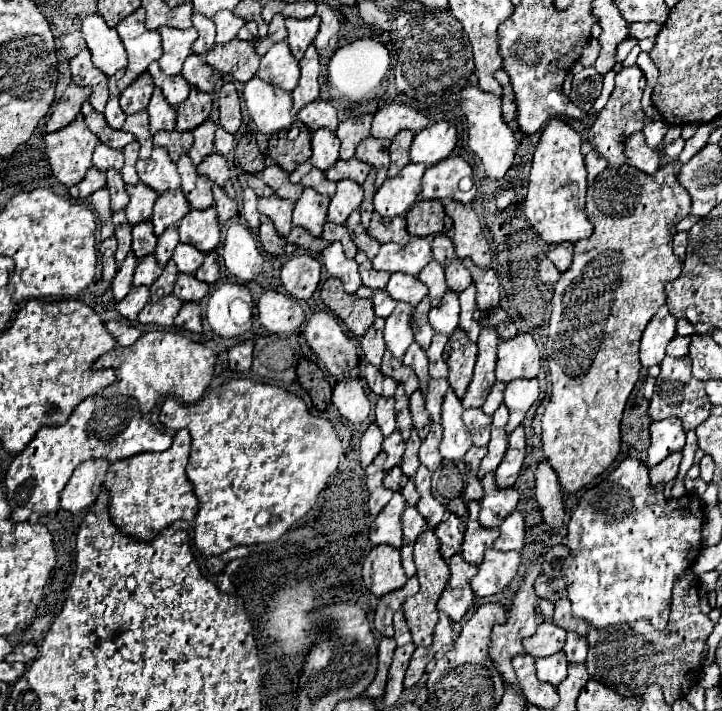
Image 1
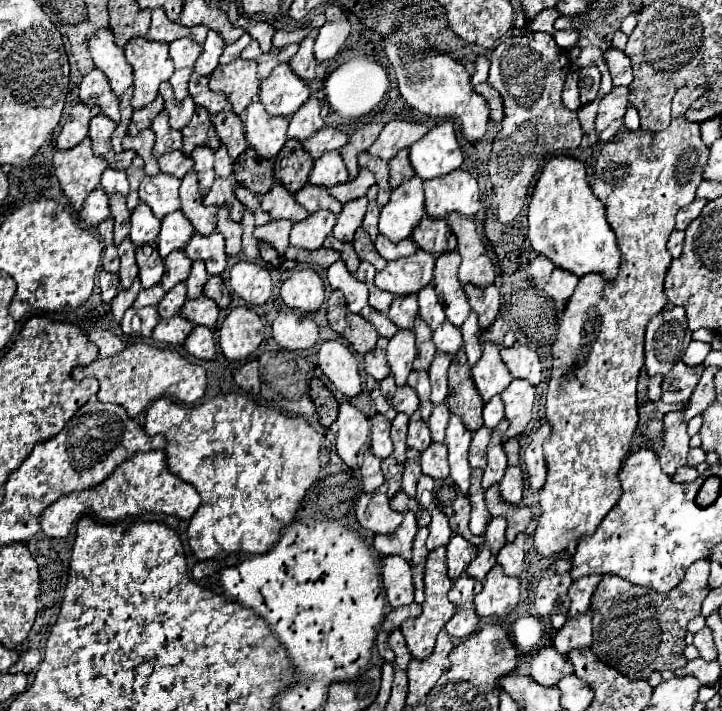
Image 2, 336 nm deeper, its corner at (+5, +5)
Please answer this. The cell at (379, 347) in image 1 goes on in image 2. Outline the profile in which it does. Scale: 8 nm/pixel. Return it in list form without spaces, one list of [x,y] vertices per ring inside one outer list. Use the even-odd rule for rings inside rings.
[[[378,338],[376,348],[372,352],[364,354],[364,372],[374,376],[376,380],[382,380],[390,374],[390,368],[388,368],[388,362],[386,362],[386,346],[388,346],[388,340]]]

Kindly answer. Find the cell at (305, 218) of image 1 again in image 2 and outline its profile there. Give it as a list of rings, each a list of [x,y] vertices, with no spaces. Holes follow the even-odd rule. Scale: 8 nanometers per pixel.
[[[318,210],[292,226],[290,244],[304,250],[316,250],[322,246],[324,238],[332,234],[334,224],[336,224],[336,214],[328,210]]]

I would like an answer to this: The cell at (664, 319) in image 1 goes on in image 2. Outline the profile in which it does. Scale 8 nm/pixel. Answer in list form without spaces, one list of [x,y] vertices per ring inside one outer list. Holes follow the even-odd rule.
[[[676,306],[672,310],[662,310],[660,314],[656,314],[646,326],[646,372],[650,376],[666,374],[674,366],[674,362],[682,358],[690,340],[692,340],[692,330],[688,330],[682,306]]]

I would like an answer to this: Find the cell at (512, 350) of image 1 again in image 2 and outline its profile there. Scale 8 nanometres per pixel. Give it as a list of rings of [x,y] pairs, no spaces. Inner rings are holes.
[[[528,346],[500,348],[500,356],[508,366],[512,378],[522,378],[528,380],[530,384],[538,384],[542,380],[542,364],[532,348]]]

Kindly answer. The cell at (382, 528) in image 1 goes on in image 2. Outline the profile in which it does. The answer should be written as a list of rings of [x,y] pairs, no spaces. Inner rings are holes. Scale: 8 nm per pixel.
[[[412,512],[404,514],[404,522],[392,532],[392,534],[376,534],[374,536],[374,548],[382,554],[398,554],[406,560],[412,558],[412,540],[418,532],[416,516]]]

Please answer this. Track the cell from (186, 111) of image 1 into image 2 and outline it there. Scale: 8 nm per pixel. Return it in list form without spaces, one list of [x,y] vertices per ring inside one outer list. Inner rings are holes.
[[[198,108],[196,114],[192,116],[192,120],[188,122],[188,126],[184,126],[182,130],[182,152],[186,156],[190,156],[190,152],[196,146],[210,146],[210,148],[218,148],[220,140],[214,132],[212,126],[212,114],[204,108]]]

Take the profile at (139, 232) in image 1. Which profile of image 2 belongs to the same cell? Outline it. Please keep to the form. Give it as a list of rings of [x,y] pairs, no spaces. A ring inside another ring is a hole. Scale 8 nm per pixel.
[[[156,244],[138,246],[136,248],[136,262],[140,266],[138,278],[142,282],[142,288],[150,288],[160,282],[160,278],[164,274],[164,264],[162,264],[162,258],[156,250]]]

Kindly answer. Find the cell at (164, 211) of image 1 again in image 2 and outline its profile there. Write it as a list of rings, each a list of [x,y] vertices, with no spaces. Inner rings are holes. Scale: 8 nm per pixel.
[[[180,210],[166,214],[162,218],[162,228],[158,236],[158,254],[166,258],[172,250],[182,250],[190,240],[192,232],[192,224],[188,222],[188,218],[184,218]]]

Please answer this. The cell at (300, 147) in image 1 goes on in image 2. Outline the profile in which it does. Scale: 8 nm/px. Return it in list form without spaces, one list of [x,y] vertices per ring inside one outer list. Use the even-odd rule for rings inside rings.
[[[288,140],[284,150],[274,158],[274,178],[294,194],[308,182],[312,164],[314,160],[302,148],[300,140]]]

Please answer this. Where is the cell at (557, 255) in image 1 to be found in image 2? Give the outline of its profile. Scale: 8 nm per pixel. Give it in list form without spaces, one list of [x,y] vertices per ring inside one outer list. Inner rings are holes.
[[[554,268],[552,278],[550,278],[550,282],[546,284],[544,290],[546,290],[546,294],[548,294],[550,298],[560,300],[560,302],[566,302],[566,300],[572,296],[576,284],[578,284],[576,274],[568,274],[568,270]]]

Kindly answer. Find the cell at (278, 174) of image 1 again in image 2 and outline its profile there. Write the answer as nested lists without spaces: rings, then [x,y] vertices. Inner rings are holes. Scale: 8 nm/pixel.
[[[278,182],[268,194],[262,196],[262,210],[268,212],[274,220],[288,218],[292,222],[300,222],[308,216],[308,212],[294,200],[294,196],[288,190],[284,190],[284,186],[280,186]]]

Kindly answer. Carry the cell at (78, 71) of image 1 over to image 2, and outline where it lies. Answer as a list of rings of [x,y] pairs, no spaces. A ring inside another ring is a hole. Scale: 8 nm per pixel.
[[[94,68],[82,78],[80,84],[80,100],[88,104],[98,104],[102,114],[112,118],[114,122],[120,120],[120,110],[118,110],[118,98],[112,94],[108,86],[108,78],[104,78],[104,72]]]

